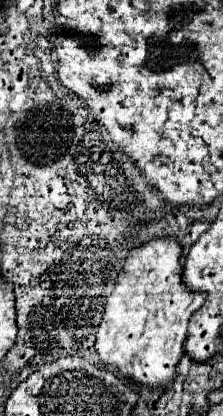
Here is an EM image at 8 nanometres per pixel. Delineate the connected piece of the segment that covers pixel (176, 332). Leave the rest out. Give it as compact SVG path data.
M153 238L145 246L133 248L113 294L107 298L95 340L97 354L105 366L117 368L121 376L151 390L167 390L173 384L177 362L183 356L189 318L205 302L203 294L185 290L179 258L181 246L175 238Z

